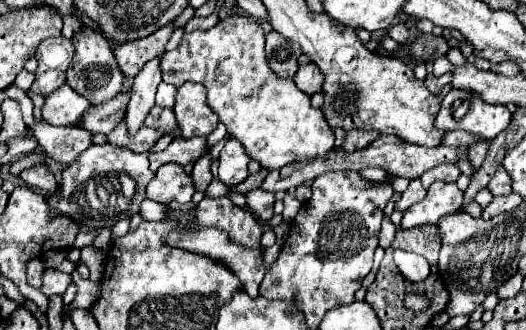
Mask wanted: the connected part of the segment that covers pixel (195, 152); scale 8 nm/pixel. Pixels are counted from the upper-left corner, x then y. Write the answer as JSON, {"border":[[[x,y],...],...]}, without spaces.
{"border":[[[176,137],[164,151],[160,153],[150,153],[150,169],[156,171],[160,165],[166,163],[194,163],[208,151],[206,147],[206,137],[192,137],[192,139],[182,139]]]}

